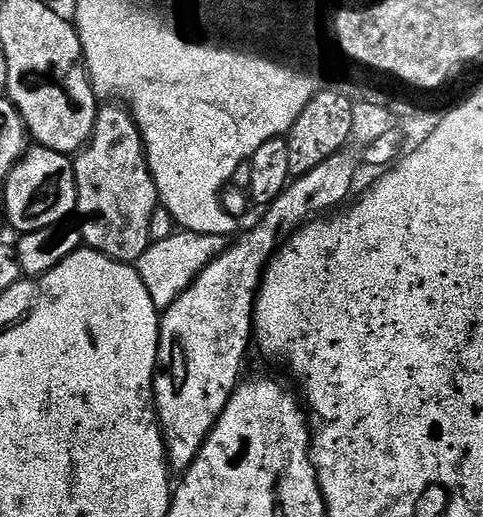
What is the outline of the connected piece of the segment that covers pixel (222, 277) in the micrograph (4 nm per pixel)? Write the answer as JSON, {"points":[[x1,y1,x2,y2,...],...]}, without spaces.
{"points":[[345,147,320,166,314,167,308,174,295,178,284,193,278,195,278,199,263,210,264,218,237,245,229,244,220,256,215,257,197,275,196,282,171,307,163,310,160,323,160,350,156,353,158,364,154,396,156,416,160,418,160,431,164,435,168,451,168,464,173,470,187,471,195,465,196,456,236,391,237,384,241,380,240,368,243,367,244,356,248,353,248,340,251,342,254,337,254,314,256,295,260,291,260,278,263,277,278,246,313,215,333,210,336,207,334,205,351,191,356,168,361,165,361,154,359,152,356,154,352,147]]}

